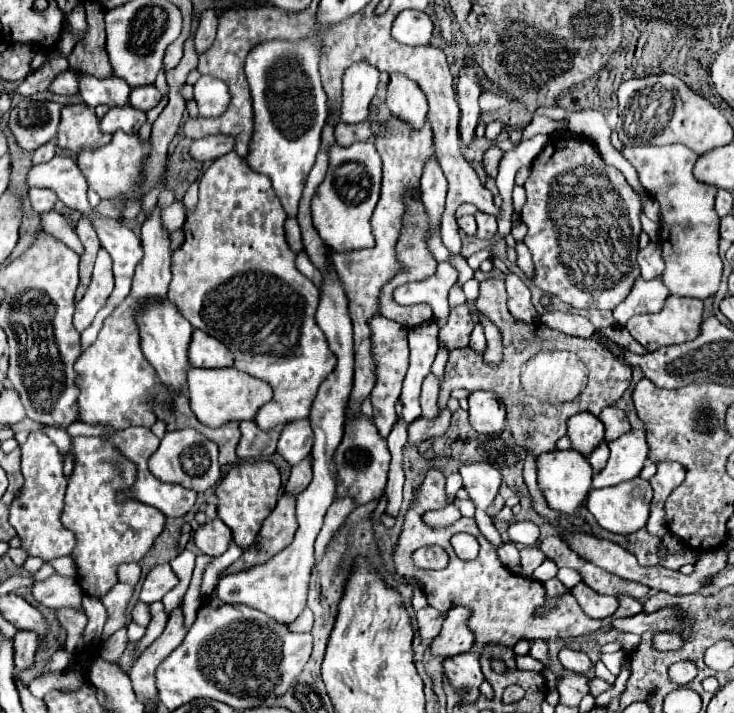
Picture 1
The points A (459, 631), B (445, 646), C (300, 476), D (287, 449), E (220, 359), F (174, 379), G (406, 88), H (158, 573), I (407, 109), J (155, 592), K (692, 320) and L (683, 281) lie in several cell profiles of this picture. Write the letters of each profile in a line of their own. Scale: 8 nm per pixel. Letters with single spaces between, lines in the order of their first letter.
A B
C
D
E
F
G I
H J
K
L

